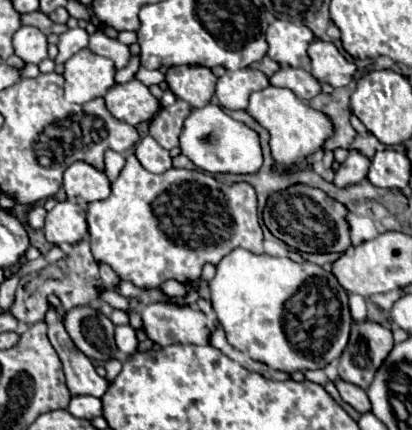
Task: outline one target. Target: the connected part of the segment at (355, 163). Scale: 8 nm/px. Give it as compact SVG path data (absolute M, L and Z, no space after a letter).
M352 148L348 158L338 166L334 184L336 186L348 186L348 184L356 184L356 182L364 180L368 166L370 166L370 160L364 154L360 154L358 150Z

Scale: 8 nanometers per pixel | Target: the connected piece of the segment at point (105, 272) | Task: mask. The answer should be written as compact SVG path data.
M98 264L98 268L100 268L100 278L102 278L102 282L106 284L106 286L114 286L116 282L118 282L118 274L114 274L114 270L110 270L110 266L106 266L106 264Z

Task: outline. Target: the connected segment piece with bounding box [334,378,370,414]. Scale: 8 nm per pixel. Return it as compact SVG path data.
M342 378L334 380L334 384L336 384L336 388L338 388L338 392L340 392L340 396L342 396L344 402L348 402L350 406L354 406L354 408L356 408L358 412L362 412L362 414L370 410L370 408L368 408L366 392L364 392L360 386L354 386L354 384L350 384L350 382L342 380Z

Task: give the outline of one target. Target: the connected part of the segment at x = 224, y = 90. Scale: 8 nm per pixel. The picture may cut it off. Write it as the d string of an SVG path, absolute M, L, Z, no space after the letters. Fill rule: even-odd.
M242 68L236 72L226 72L222 78L218 78L216 98L228 110L242 110L248 106L248 96L266 86L266 74L254 68Z

